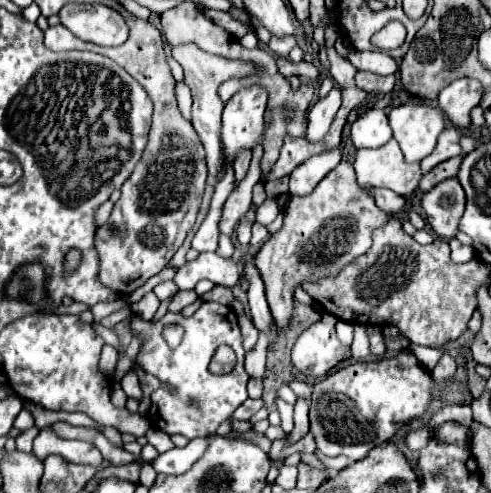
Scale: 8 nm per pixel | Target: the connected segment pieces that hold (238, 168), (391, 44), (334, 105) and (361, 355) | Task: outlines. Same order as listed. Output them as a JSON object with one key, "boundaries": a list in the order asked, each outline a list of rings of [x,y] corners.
{"boundaries":[[[[244,151],[238,159],[236,159],[236,165],[234,165],[234,187],[238,187],[238,183],[246,177],[248,173],[248,167],[250,167],[250,151]]],[[[388,21],[374,37],[372,37],[372,43],[382,49],[382,51],[388,51],[388,49],[396,49],[398,45],[404,43],[404,37],[406,37],[406,29],[400,21]]],[[[334,87],[328,97],[316,101],[316,105],[310,109],[308,113],[308,131],[306,131],[306,139],[316,143],[320,139],[324,139],[324,135],[328,133],[330,125],[332,125],[332,119],[340,107],[342,99],[340,99],[340,89]]],[[[364,325],[354,327],[354,343],[352,343],[352,357],[356,361],[364,361],[370,355],[370,341]]]]}

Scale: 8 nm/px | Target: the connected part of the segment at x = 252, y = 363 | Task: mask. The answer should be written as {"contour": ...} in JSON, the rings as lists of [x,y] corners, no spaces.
{"contour":[[[275,322],[272,323],[271,333],[259,332],[258,345],[252,353],[246,353],[246,371],[250,377],[262,377],[264,375],[264,363],[266,363],[267,348],[277,336],[279,330]]]}

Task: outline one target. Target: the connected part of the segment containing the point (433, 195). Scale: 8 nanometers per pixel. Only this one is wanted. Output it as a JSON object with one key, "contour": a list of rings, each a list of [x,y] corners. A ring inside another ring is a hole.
{"contour":[[[456,177],[438,183],[432,191],[424,193],[422,209],[432,231],[442,239],[454,239],[458,233],[458,221],[464,215],[466,195]]]}

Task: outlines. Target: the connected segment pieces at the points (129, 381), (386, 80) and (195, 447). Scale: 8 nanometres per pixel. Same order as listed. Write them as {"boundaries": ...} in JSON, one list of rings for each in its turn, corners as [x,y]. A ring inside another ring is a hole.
{"boundaries":[[[[130,371],[126,377],[122,377],[120,385],[122,385],[122,389],[124,389],[124,393],[126,393],[128,397],[136,399],[138,403],[142,401],[144,393],[142,393],[142,389],[140,389],[140,383],[138,383],[138,377],[136,377],[136,373],[134,373],[134,371]]],[[[357,71],[354,81],[366,93],[388,93],[388,91],[392,91],[396,79],[394,79],[394,75],[382,77],[382,75],[370,73],[370,71]]],[[[200,437],[200,439],[194,439],[190,441],[186,447],[178,449],[170,449],[162,455],[156,457],[156,461],[152,463],[154,469],[158,473],[170,473],[170,475],[180,475],[180,473],[186,473],[200,457],[202,453],[206,451],[208,447],[208,437]]]]}

